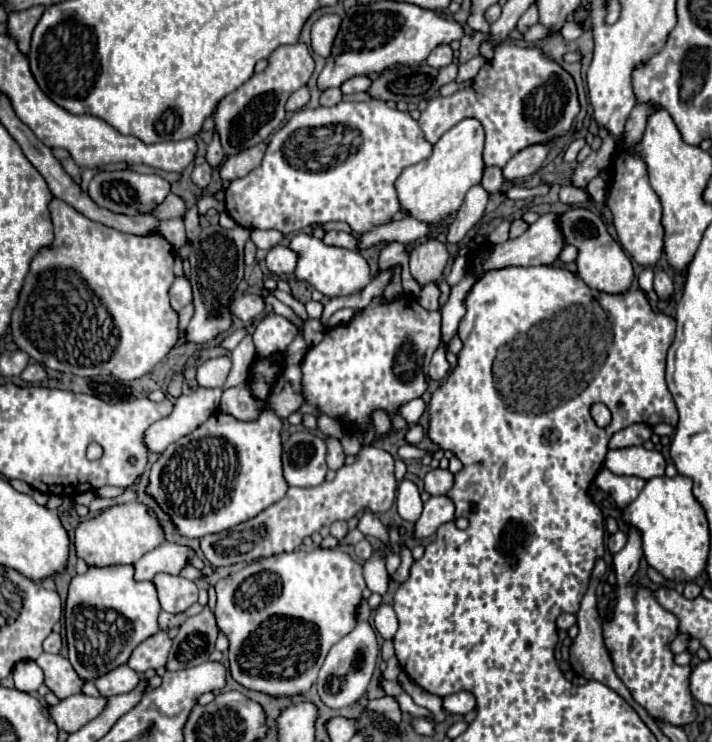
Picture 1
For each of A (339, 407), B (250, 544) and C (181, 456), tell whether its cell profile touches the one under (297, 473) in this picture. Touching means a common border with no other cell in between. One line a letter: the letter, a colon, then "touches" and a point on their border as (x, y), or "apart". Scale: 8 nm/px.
A: apart
B: touches (307, 488)
C: touches (282, 466)

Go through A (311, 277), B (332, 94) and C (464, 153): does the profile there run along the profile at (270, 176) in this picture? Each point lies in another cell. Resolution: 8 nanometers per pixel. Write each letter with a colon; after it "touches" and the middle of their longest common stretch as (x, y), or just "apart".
A: touches (301, 230)
B: touches (331, 105)
C: touches (402, 172)

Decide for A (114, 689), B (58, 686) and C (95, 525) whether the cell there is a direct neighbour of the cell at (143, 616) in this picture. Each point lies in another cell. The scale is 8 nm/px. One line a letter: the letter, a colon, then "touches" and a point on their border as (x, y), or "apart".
A: touches (110, 671)
B: touches (74, 670)
C: touches (110, 565)

